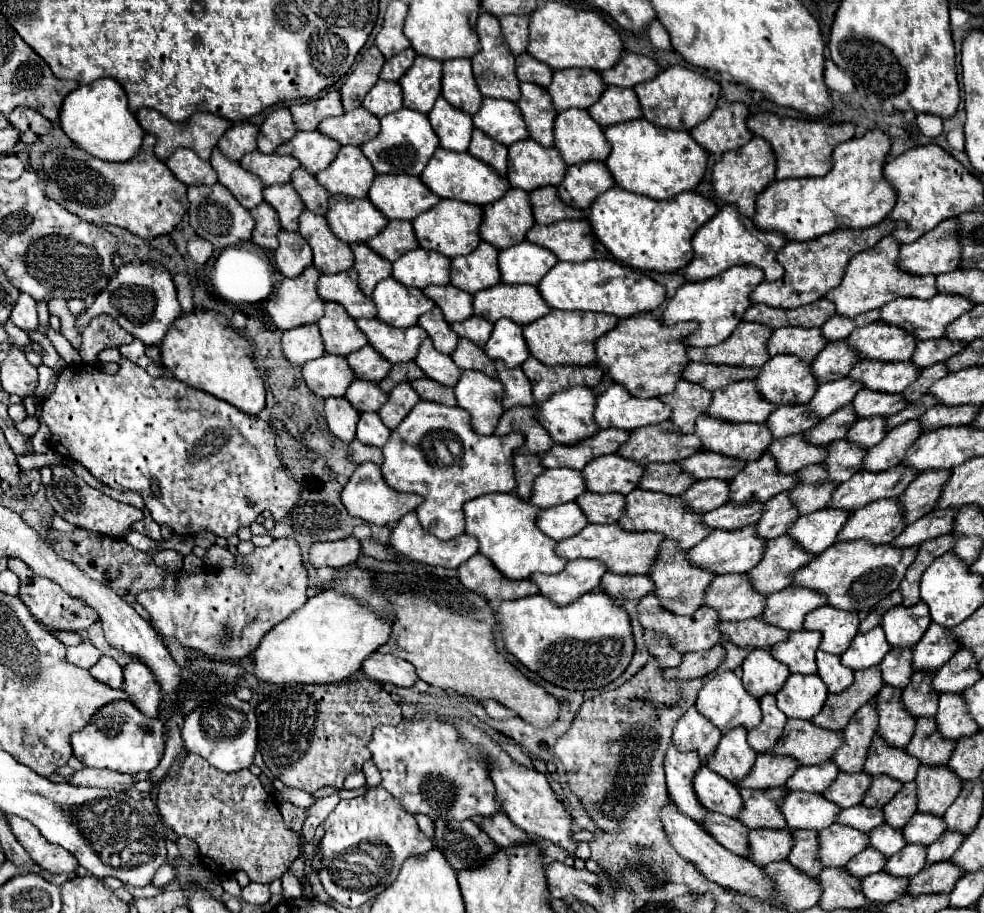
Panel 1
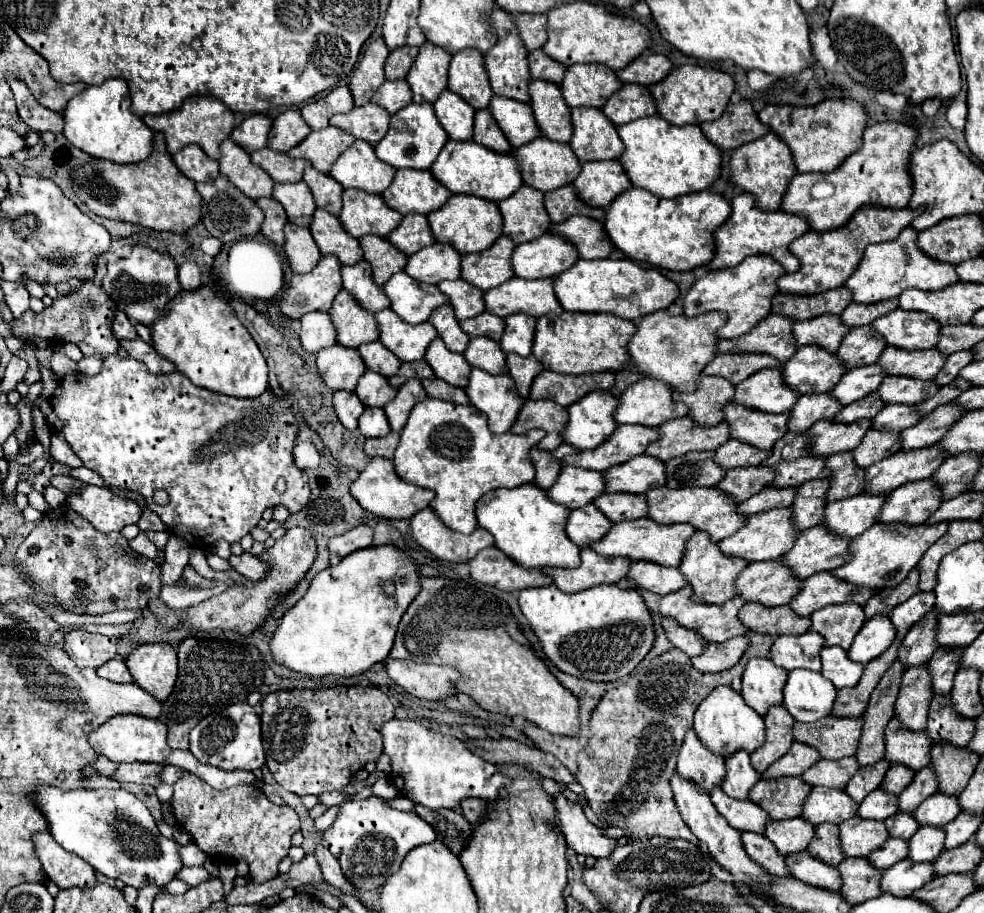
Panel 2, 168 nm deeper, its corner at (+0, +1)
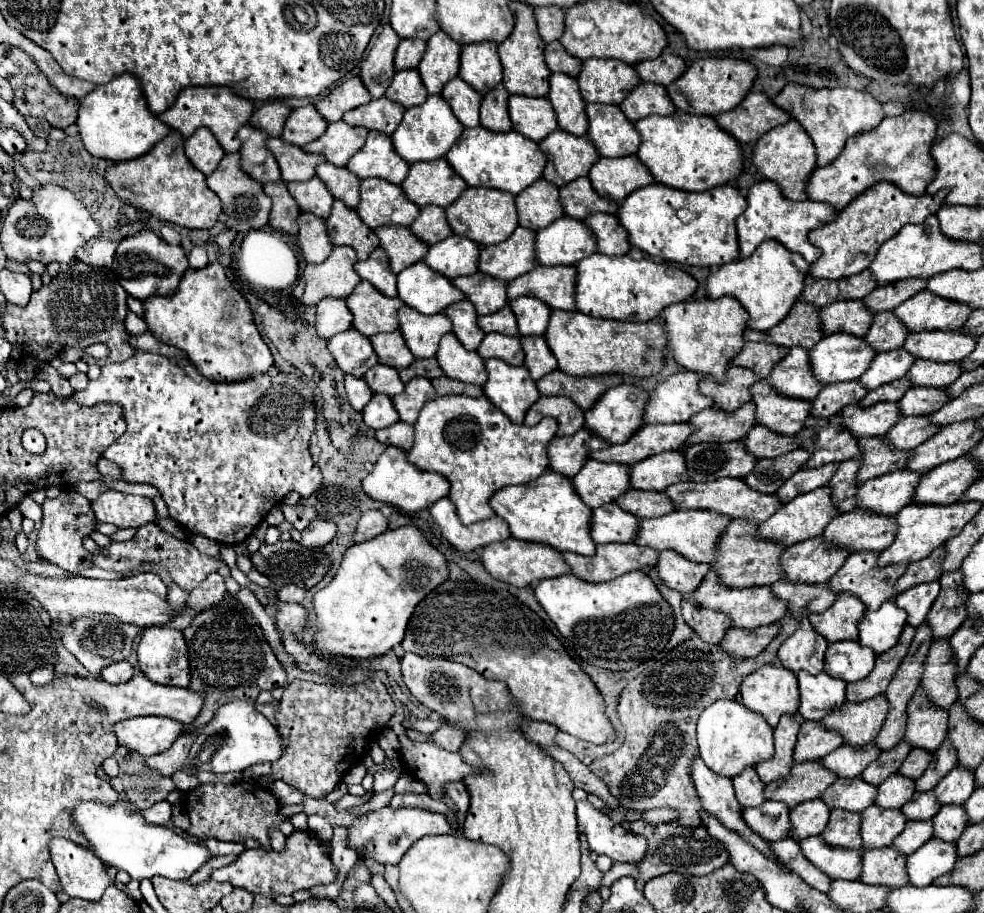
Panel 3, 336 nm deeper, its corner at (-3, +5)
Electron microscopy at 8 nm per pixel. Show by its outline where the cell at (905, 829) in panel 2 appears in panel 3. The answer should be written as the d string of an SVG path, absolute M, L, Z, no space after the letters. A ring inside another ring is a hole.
M932 791L916 793L904 807L902 807L906 819L932 819L936 811L940 811L940 803L936 803L936 795Z

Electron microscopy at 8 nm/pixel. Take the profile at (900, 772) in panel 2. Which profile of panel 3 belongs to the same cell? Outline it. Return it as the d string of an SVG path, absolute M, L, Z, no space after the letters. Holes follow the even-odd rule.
M912 749L910 755L908 755L908 759L902 763L900 773L906 775L906 777L910 777L910 779L918 779L926 771L930 759L932 759L930 751L916 751L916 749Z

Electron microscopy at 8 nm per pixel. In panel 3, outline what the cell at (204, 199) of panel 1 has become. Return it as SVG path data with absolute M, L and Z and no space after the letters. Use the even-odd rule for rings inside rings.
M240 151L238 153L226 153L224 159L220 161L218 169L212 175L208 175L206 181L208 181L208 187L224 203L224 215L220 219L228 227L238 229L240 233L248 233L250 229L262 229L262 227L268 225L268 215L270 215L272 201L264 193L262 185L258 181L252 181L250 175L242 171L242 167L240 167Z

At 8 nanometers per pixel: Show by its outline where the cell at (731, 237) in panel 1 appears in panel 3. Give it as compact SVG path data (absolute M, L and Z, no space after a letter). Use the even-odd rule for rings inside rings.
M760 181L760 183L752 185L746 199L748 199L748 207L736 219L740 257L750 257L754 253L754 249L766 239L776 239L776 241L784 243L786 249L800 253L804 259L808 259L808 263L814 263L822 255L820 249L808 241L808 233L812 229L826 225L828 221L832 221L838 215L838 211L832 205L816 203L810 199L808 201L784 199L784 195L780 195L780 187L776 187L776 183L772 183L772 181Z

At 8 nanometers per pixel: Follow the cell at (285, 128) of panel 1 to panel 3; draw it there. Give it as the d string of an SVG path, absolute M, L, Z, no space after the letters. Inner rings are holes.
M306 105L306 107L294 109L290 113L290 117L286 119L286 125L284 125L282 139L286 143L296 143L296 145L302 147L302 145L318 139L320 135L324 135L326 127L328 127L328 123L316 111L316 107Z

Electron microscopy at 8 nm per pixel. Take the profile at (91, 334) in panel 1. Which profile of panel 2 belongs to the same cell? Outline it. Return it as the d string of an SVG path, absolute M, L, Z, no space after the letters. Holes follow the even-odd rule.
M115 311L115 319L113 319L113 325L111 325L115 337L121 341L121 339L137 339L137 331L135 331L135 325L127 319L127 315L123 311Z

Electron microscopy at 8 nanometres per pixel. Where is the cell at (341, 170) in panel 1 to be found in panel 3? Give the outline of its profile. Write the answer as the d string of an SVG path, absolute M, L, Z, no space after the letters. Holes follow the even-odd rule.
M370 131L364 147L346 165L356 177L380 177L390 183L402 183L408 175L408 163L396 155L392 139L384 133Z

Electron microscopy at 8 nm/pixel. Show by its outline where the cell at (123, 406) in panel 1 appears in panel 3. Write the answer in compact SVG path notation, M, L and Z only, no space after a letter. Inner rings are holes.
M136 353L134 357L130 357L128 361L122 363L108 363L102 367L102 375L94 381L88 381L88 387L80 393L72 395L80 405L96 405L96 403L118 403L124 409L124 419L128 423L126 433L104 451L104 457L110 459L112 463L116 463L122 469L122 479L128 483L148 483L154 485L168 509L170 509L170 517L178 523L182 523L190 533L200 533L206 535L212 541L224 543L224 545L236 545L246 541L252 531L258 527L258 523L268 515L268 511L278 505L290 491L300 493L300 497L310 497L322 481L322 473L320 467L314 463L308 445L310 445L310 435L314 433L314 421L316 421L316 407L314 407L314 391L296 375L296 373L282 373L282 371L274 371L272 377L270 373L258 373L250 379L242 379L236 383L226 383L226 381L210 381L206 379L194 365L190 359L182 357L182 359L174 359L174 357L164 357L164 355L156 355L156 353Z

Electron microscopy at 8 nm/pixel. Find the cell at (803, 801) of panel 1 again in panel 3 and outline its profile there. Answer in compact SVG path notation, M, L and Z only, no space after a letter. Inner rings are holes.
M860 777L838 779L822 793L822 799L830 809L840 807L848 811L864 811L876 801L876 787L864 783Z

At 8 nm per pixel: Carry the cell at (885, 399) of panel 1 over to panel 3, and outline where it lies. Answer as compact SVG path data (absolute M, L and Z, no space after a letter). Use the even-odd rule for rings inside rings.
M918 359L910 371L908 377L912 385L922 387L948 387L960 377L960 363L932 363L928 359Z

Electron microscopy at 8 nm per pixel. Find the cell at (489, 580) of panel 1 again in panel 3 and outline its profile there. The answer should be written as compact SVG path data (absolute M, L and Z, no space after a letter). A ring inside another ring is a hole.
M506 539L500 543L486 545L482 551L482 563L486 571L500 581L506 581L514 587L526 587L546 577L558 577L568 571L568 563L564 563L564 557L560 551L552 551L552 547L544 547L542 543L520 543L518 539Z

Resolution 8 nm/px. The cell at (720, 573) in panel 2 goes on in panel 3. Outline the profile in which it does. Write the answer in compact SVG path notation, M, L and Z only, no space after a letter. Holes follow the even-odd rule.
M734 519L730 527L722 533L718 541L718 559L712 569L718 571L720 583L726 587L760 587L772 585L780 581L780 567L776 567L776 559L780 557L780 543L764 543L764 539L756 539L756 525L748 523L748 519Z

